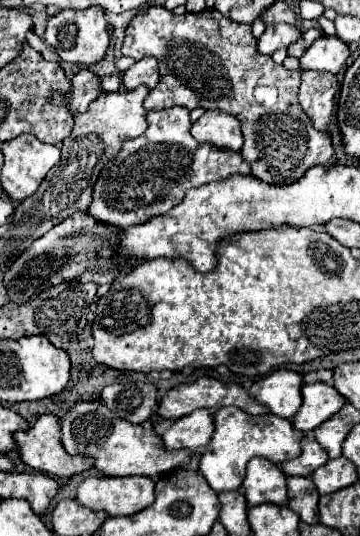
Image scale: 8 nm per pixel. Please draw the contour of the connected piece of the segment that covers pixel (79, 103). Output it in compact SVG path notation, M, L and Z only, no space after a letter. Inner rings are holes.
M80 70L72 78L72 92L70 92L70 96L54 94L52 98L60 100L60 102L66 102L70 106L70 112L82 112L82 110L88 108L88 104L94 98L98 98L98 94L102 94L100 78L94 76L90 70Z

